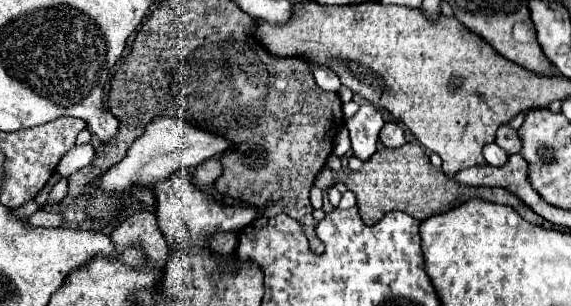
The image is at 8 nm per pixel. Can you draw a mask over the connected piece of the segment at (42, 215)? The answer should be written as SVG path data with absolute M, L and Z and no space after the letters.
M39 209L29 217L31 227L61 227L65 223L61 213L53 213L49 209Z

